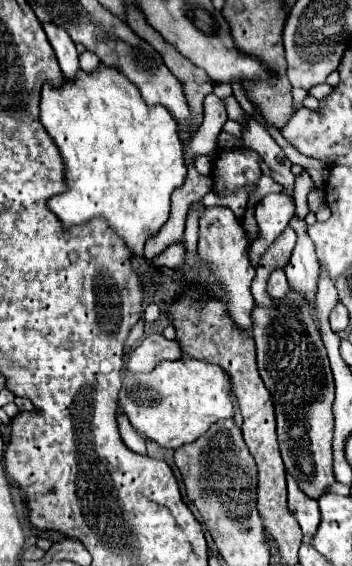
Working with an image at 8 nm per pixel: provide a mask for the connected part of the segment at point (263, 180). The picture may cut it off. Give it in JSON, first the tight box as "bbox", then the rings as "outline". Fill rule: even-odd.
{"bbox":[247,175,283,209],"outline":[[[262,175],[258,184],[256,192],[251,196],[247,202],[247,207],[254,209],[260,200],[270,193],[280,193],[282,192],[283,187],[278,185],[271,176]]]}

